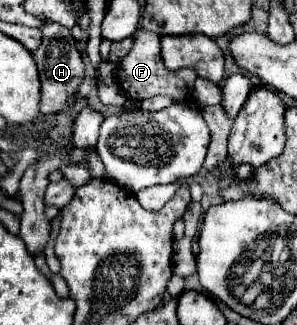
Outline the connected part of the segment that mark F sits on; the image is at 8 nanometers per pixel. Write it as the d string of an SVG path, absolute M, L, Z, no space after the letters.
M138 30L138 36L134 40L132 50L128 52L128 56L120 62L120 68L116 70L116 78L118 78L120 88L126 92L126 96L130 100L134 100L134 102L144 100L144 98L152 98L152 96L158 96L158 94L170 96L172 100L180 102L188 94L192 94L196 74L190 68L182 68L182 70L176 70L176 72L166 70L164 64L162 64L162 56L160 56L158 34L152 34L152 32L146 32L146 30Z

